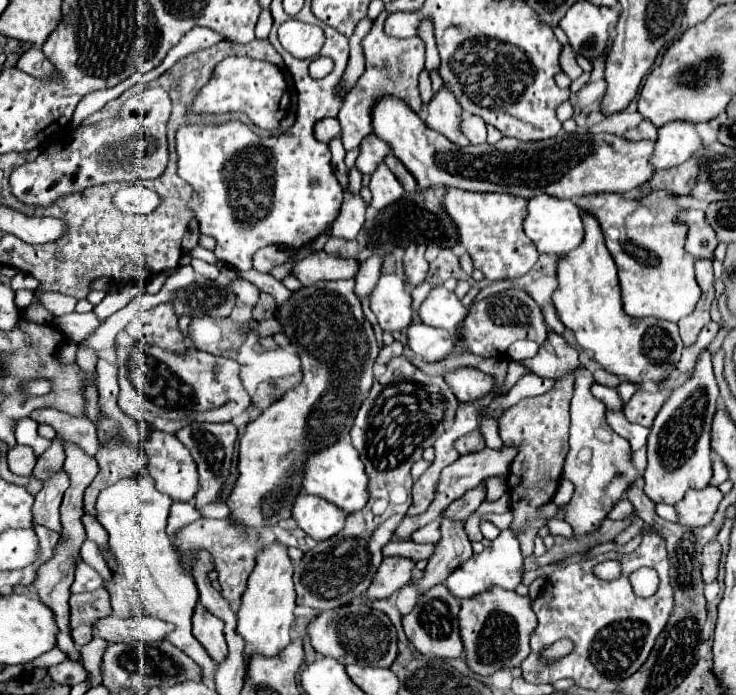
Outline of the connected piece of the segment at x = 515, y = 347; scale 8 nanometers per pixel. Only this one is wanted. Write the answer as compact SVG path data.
M520 340L520 342L514 342L510 348L508 348L508 358L510 360L524 360L524 358L532 358L538 354L538 348L536 342L528 342L528 340Z

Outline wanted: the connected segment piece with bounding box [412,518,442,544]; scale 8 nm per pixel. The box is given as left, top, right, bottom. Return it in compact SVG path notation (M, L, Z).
M436 518L436 520L430 522L428 526L416 530L416 532L412 534L412 540L426 544L426 542L438 542L440 536L442 536L442 534L440 534L440 518Z

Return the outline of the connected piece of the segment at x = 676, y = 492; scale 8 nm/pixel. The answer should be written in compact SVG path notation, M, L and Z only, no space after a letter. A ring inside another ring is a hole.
M704 350L696 362L694 374L684 386L674 390L658 412L648 436L648 468L644 474L644 492L654 502L676 504L694 484L710 482L710 428L716 414L718 384L712 372L712 356Z

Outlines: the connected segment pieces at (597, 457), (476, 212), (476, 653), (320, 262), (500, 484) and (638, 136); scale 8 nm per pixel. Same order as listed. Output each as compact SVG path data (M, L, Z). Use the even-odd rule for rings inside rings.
M588 368L576 372L574 398L572 398L572 426L570 426L570 452L562 470L562 478L574 484L574 494L568 504L564 504L564 520L574 528L576 534L592 532L606 518L610 508L622 498L624 490L638 478L632 464L632 452L628 442L620 438L606 424L606 406L590 394L594 384L592 372Z
M446 188L442 206L456 226L458 244L466 248L474 268L484 272L486 280L514 280L536 264L538 250L530 250L530 238L522 228L526 204L526 198L514 194L482 194L460 188Z
M500 588L486 590L484 594L462 602L458 620L466 652L466 664L472 674L486 678L502 668L518 668L528 656L528 638L530 632L536 628L536 616L530 608L528 596L518 596L516 592Z
M324 250L314 252L310 258L296 262L292 276L296 276L304 286L318 280L340 280L354 278L360 270L360 262L354 258L342 258L340 254L328 254Z
M492 476L486 482L486 500L489 502L497 501L508 489L504 476Z
M642 120L636 128L626 130L626 132L624 132L624 136L626 136L626 138L630 138L630 140L644 140L644 138L648 138L648 140L656 140L658 130L654 128L654 124L652 124L650 120Z

